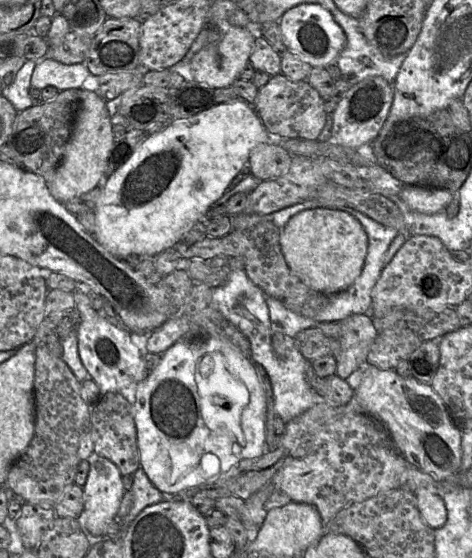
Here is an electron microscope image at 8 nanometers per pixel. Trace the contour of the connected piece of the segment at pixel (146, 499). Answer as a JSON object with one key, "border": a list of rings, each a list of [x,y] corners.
{"border":[[[141,466],[133,473],[130,492],[132,493],[132,506],[128,513],[121,518],[124,526],[129,526],[145,507],[163,499],[163,493],[154,486]]]}

